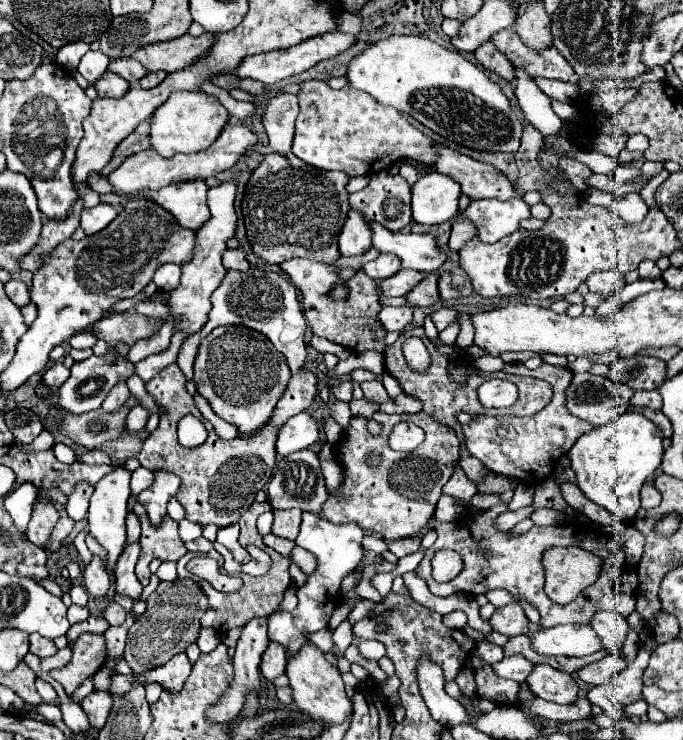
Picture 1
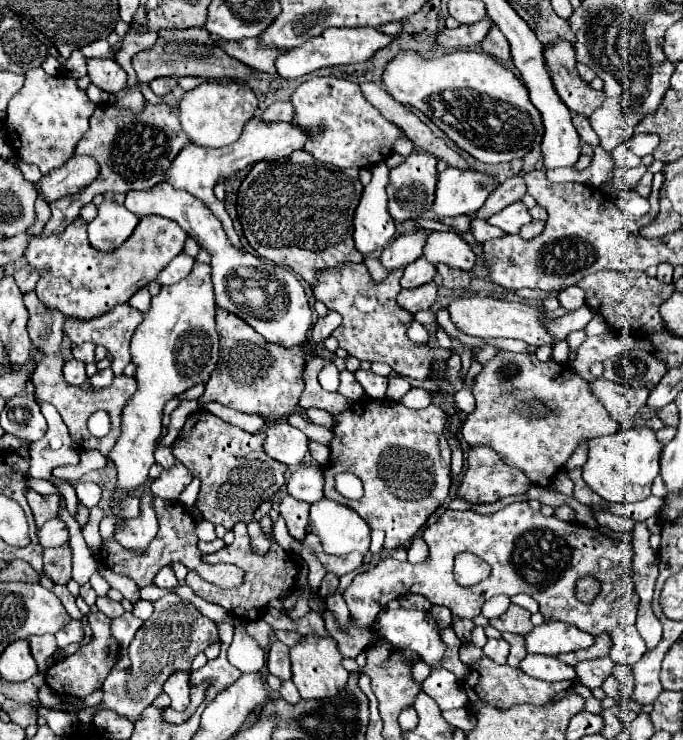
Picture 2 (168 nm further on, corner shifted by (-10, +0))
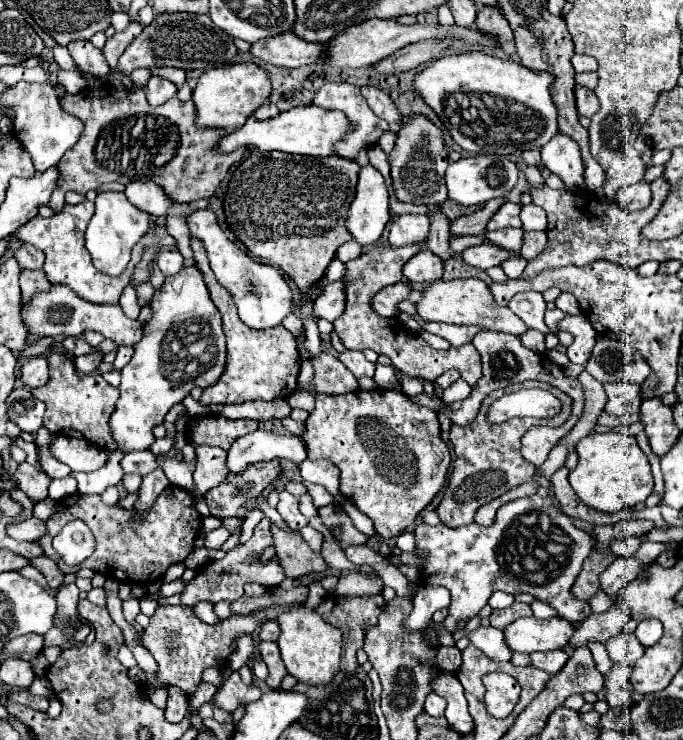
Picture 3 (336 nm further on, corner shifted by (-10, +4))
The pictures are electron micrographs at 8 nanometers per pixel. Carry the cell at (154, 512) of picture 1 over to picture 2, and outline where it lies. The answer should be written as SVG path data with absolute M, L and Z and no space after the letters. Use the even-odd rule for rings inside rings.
M160 445L160 447L156 449L154 457L156 457L156 463L160 463L164 469L170 469L170 467L174 465L174 455L172 455L172 449L170 449L170 447Z

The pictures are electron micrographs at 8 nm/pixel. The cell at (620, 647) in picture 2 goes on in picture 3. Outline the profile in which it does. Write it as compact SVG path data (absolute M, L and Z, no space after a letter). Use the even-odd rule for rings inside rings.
M620 633L606 641L606 651L614 663L634 665L644 655L644 645L634 633Z

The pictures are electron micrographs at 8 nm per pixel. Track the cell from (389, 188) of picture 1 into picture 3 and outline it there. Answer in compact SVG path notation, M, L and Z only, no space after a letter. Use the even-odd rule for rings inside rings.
M410 117L410 121L402 125L396 139L396 147L388 155L388 163L394 195L398 201L414 205L440 205L448 197L444 185L448 151L442 141L442 131L436 125L432 125L426 117Z

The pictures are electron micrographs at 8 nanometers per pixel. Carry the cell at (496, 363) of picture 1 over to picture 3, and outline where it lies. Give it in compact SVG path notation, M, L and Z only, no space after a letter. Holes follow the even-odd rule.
M422 245L416 247L400 247L400 249L392 249L392 247L374 247L368 253L362 253L358 259L348 261L346 271L344 271L344 295L346 295L346 309L344 315L340 315L334 321L336 333L340 337L340 341L344 343L346 349L354 349L354 351L364 351L364 349L372 349L380 355L388 355L392 359L392 365L406 373L408 377L418 377L418 379L426 379L426 381L436 381L436 377L440 377L444 371L448 369L458 369L462 379L466 383L470 383L472 387L476 385L476 381L482 375L482 367L480 367L480 353L476 351L476 347L472 343L464 343L460 347L450 347L446 351L438 351L434 347L430 347L428 341L424 341L422 337L416 339L416 335L408 329L402 329L398 325L398 321L394 317L382 317L378 315L370 301L372 297L382 291L388 285L394 285L398 281L402 281L402 265L416 255L422 249Z

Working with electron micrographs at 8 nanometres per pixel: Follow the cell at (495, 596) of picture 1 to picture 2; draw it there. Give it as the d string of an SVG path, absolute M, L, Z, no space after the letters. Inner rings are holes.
M520 593L520 595L514 595L514 597L510 597L512 599L512 603L516 603L516 605L520 605L520 607L524 607L524 609L528 609L530 613L534 614L538 611L538 603L530 597L530 595L526 595L526 593Z

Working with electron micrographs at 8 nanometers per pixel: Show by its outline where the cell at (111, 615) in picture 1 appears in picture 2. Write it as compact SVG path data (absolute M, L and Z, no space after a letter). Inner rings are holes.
M98 597L98 599L96 599L96 607L98 607L104 615L108 615L110 619L116 619L116 617L120 617L120 615L124 613L122 605L116 603L116 601L110 601L108 597Z

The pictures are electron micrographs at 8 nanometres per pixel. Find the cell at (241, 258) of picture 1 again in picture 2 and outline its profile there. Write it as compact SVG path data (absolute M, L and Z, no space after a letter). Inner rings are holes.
M254 117L254 119L250 119L246 123L240 139L236 143L232 143L232 145L226 145L226 147L220 147L220 149L204 149L204 147L198 147L198 145L186 145L180 151L180 155L176 157L176 161L172 163L172 169L168 171L168 183L172 183L172 187L176 187L176 189L184 189L184 191L192 193L202 203L206 203L206 207L222 221L222 225L226 229L226 235L230 237L232 245L242 249L240 239L232 229L232 219L224 211L224 203L218 201L214 197L214 193L212 193L214 183L220 177L230 177L236 171L246 169L248 165L254 165L254 163L258 163L262 159L274 161L274 159L288 157L292 151L304 149L308 139L310 139L310 133L300 129L300 125L294 125L294 123L268 123L268 121L262 121L262 119Z

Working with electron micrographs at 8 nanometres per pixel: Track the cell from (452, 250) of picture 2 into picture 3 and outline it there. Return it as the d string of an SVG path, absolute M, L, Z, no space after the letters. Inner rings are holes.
M482 243L482 245L474 245L474 247L466 247L460 257L472 265L472 267L480 267L480 269L490 269L494 265L500 265L506 257L510 255L520 255L520 251L506 251L500 249L498 245L492 243Z

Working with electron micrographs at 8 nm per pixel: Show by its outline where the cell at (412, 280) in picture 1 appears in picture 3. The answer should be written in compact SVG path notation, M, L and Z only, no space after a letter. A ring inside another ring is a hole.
M422 249L404 265L404 277L410 283L434 283L442 277L440 259L432 251Z

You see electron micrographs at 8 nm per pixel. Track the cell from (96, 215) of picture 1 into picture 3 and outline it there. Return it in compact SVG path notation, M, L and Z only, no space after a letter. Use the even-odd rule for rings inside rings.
M98 193L96 197L96 213L88 223L86 229L86 249L92 255L92 263L98 271L106 275L120 275L128 261L130 261L130 251L132 247L140 241L140 237L148 231L150 225L150 215L136 209L124 193Z

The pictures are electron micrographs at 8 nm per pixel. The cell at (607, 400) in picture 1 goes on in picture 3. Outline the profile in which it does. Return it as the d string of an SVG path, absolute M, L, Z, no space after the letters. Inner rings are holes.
M606 383L604 391L608 395L608 403L604 407L606 413L618 415L618 417L630 417L640 411L642 395L640 385L632 383Z

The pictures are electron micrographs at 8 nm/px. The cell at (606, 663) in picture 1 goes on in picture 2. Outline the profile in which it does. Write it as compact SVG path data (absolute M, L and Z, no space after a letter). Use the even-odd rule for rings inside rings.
M598 657L598 659L590 659L590 661L582 661L574 665L578 683L588 689L600 687L602 681L612 673L612 667L614 663L610 661L610 657Z

